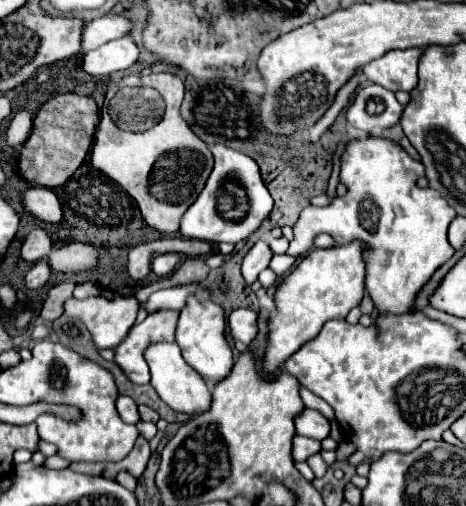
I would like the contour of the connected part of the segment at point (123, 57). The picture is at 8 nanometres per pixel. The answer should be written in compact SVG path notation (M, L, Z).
M131 37L115 39L105 43L103 47L85 53L83 69L89 75L109 75L113 71L129 69L139 61L139 47Z

